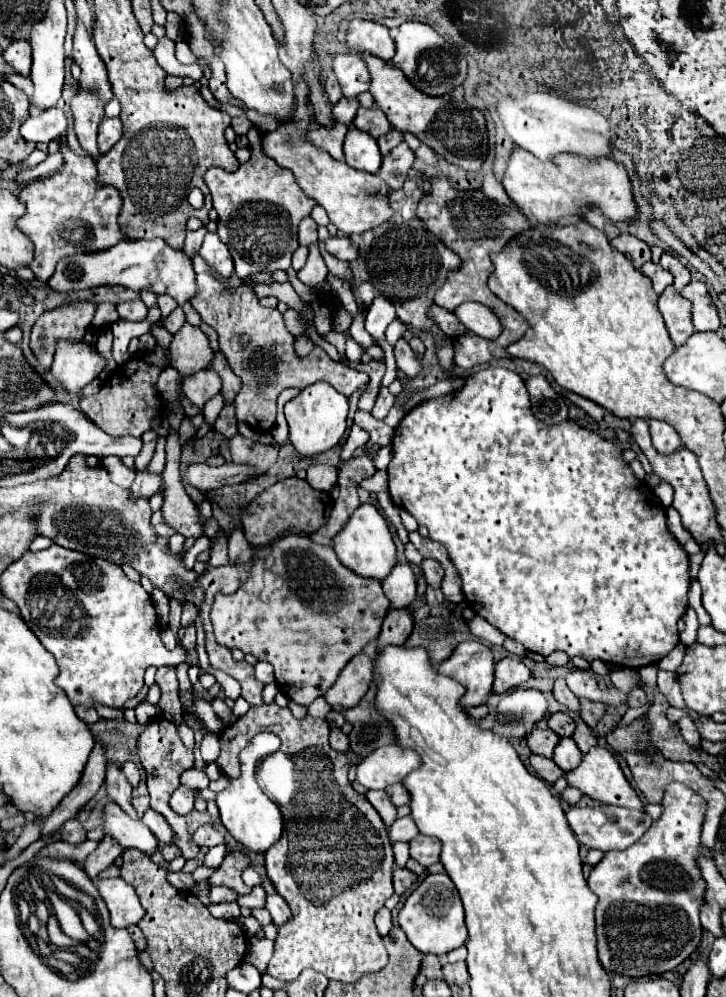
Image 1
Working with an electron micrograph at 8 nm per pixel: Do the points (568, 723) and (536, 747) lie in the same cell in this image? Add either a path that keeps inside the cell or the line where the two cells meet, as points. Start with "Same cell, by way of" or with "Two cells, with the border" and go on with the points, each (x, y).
Two cells, with the border (545, 724), (550, 729), (552, 729), (552, 731), (555, 731), (556, 735), (559, 735), (561, 738)

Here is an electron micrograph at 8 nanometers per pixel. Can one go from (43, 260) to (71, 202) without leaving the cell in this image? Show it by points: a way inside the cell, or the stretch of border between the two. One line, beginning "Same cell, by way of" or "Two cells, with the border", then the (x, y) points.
Same cell, by way of (46, 239)

